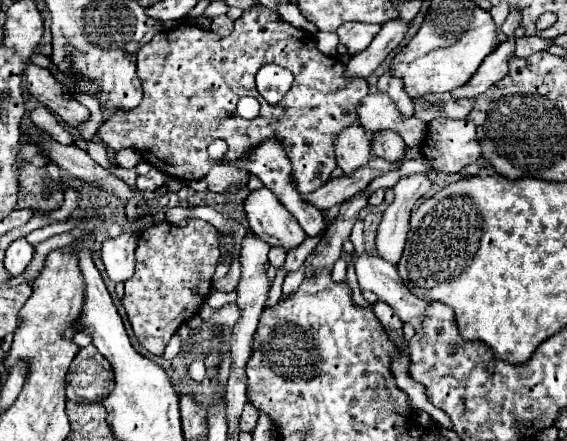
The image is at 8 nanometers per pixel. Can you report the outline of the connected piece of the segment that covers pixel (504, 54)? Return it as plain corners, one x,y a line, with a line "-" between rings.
510,36
506,42
498,44
498,48
488,56
488,60
482,62
482,66
476,70
474,76
464,86
452,90
452,96
458,100
458,98
474,98
486,92
492,84
496,84
508,74
508,64
512,58
516,58
516,36

